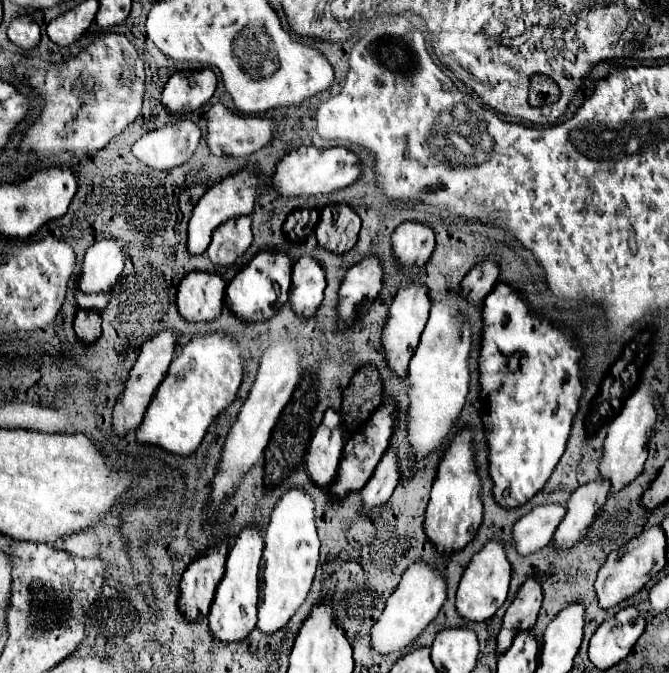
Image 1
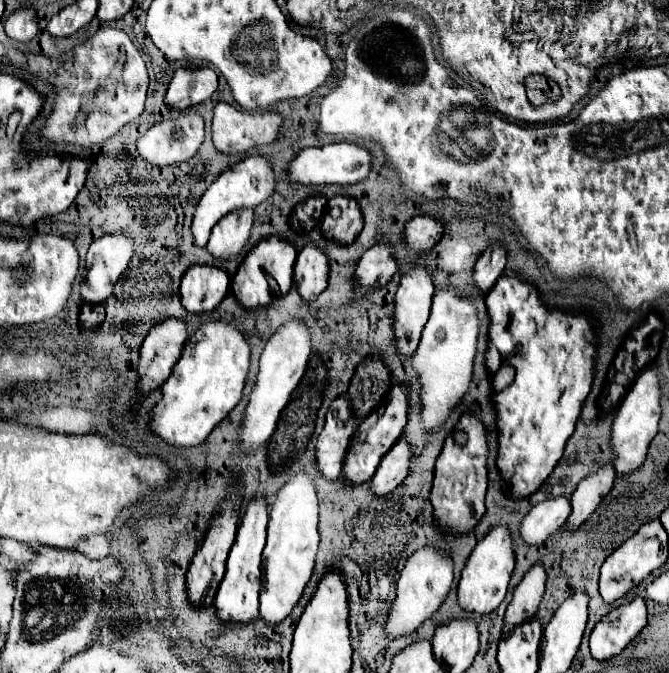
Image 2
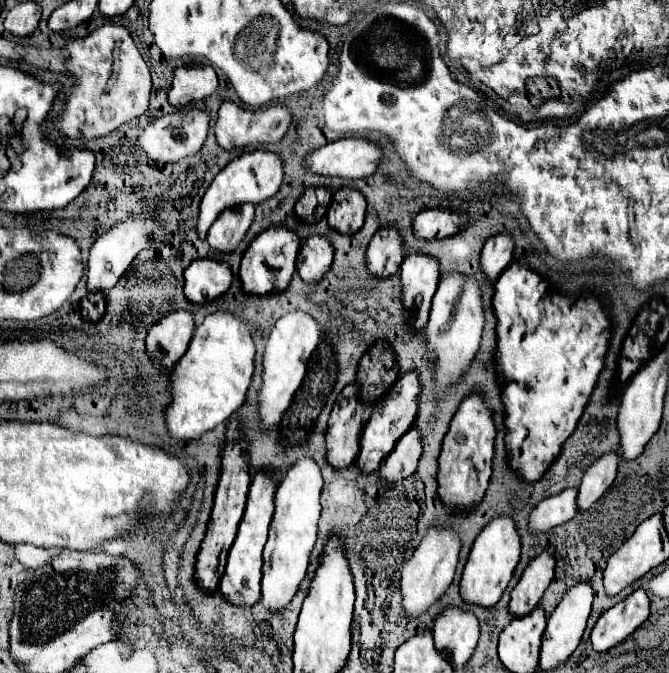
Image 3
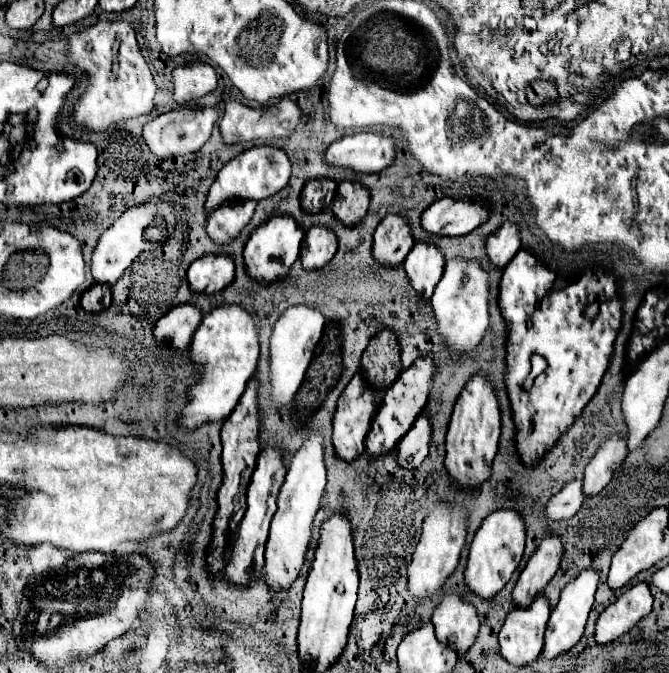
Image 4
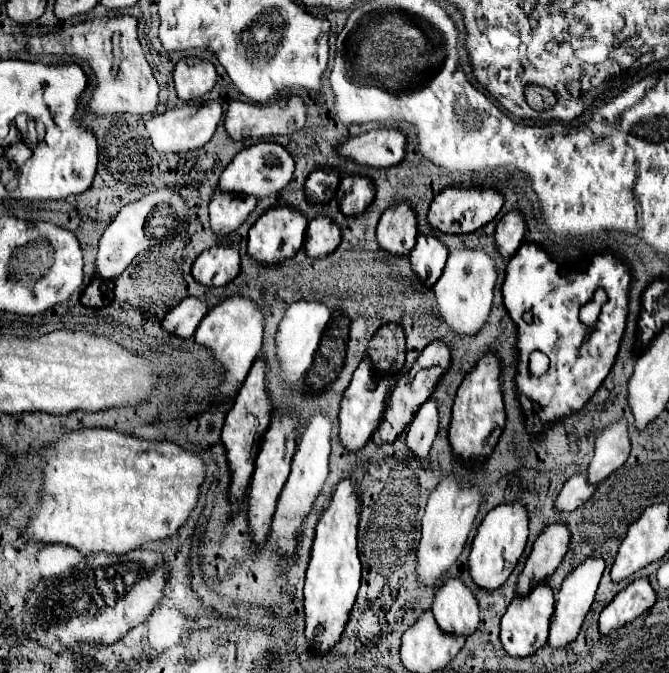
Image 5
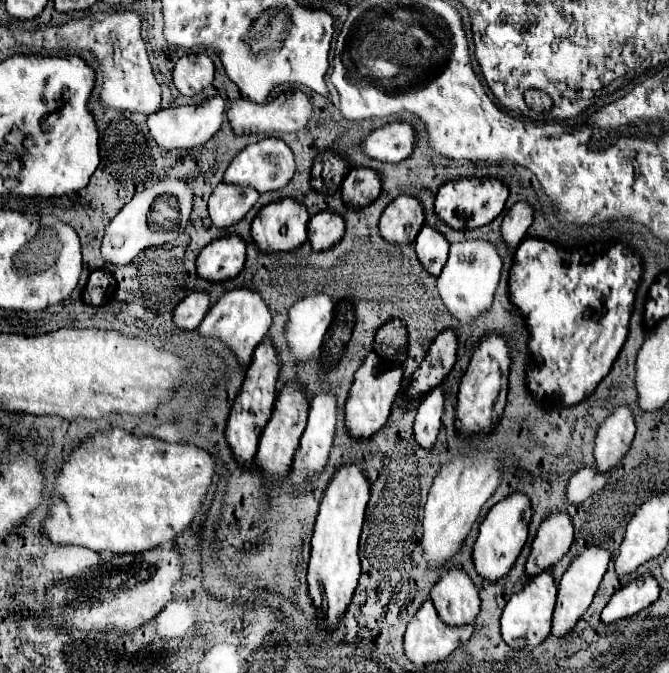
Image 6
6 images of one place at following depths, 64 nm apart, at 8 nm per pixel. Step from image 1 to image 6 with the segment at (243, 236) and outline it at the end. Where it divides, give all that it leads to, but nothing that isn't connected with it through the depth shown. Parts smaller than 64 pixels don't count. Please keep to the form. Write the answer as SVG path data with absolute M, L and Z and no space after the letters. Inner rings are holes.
M220 182L210 196L210 220L218 228L226 228L236 220L242 220L246 212L256 204L258 192L252 186L236 186Z

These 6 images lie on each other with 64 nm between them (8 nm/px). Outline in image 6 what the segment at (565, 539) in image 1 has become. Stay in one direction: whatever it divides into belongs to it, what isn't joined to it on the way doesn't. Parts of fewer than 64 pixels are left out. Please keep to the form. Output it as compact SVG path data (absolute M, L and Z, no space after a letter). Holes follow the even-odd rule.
M620 404L612 410L612 414L600 424L600 430L596 434L596 468L598 472L606 472L614 468L624 454L628 452L628 446L634 438L636 424L632 408L626 404Z

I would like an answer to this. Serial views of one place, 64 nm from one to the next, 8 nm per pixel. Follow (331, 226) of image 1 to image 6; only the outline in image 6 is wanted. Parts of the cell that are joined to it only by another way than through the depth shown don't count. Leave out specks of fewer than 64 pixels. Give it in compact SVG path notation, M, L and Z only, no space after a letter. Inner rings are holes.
M352 168L342 182L344 202L350 206L366 206L382 192L382 178L372 168Z

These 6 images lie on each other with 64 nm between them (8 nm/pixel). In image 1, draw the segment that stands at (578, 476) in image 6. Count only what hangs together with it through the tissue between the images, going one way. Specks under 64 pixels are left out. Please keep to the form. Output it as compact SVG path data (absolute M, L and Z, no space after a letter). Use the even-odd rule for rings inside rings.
M542 504L522 516L520 522L516 522L514 526L514 540L518 552L522 556L528 556L544 548L552 540L558 524L564 520L564 514L566 508L562 504Z

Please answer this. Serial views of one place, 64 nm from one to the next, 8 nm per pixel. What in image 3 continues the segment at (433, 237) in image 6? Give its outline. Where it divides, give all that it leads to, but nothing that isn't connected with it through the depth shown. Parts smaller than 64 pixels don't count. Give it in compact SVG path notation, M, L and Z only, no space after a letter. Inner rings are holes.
M410 254L400 266L404 308L414 314L414 326L422 328L428 322L430 300L440 280L440 262L430 254Z

